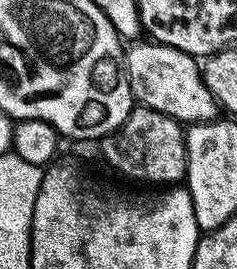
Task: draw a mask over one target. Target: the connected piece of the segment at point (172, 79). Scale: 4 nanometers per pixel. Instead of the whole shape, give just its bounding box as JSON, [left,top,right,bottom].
[124,39,219,123]

